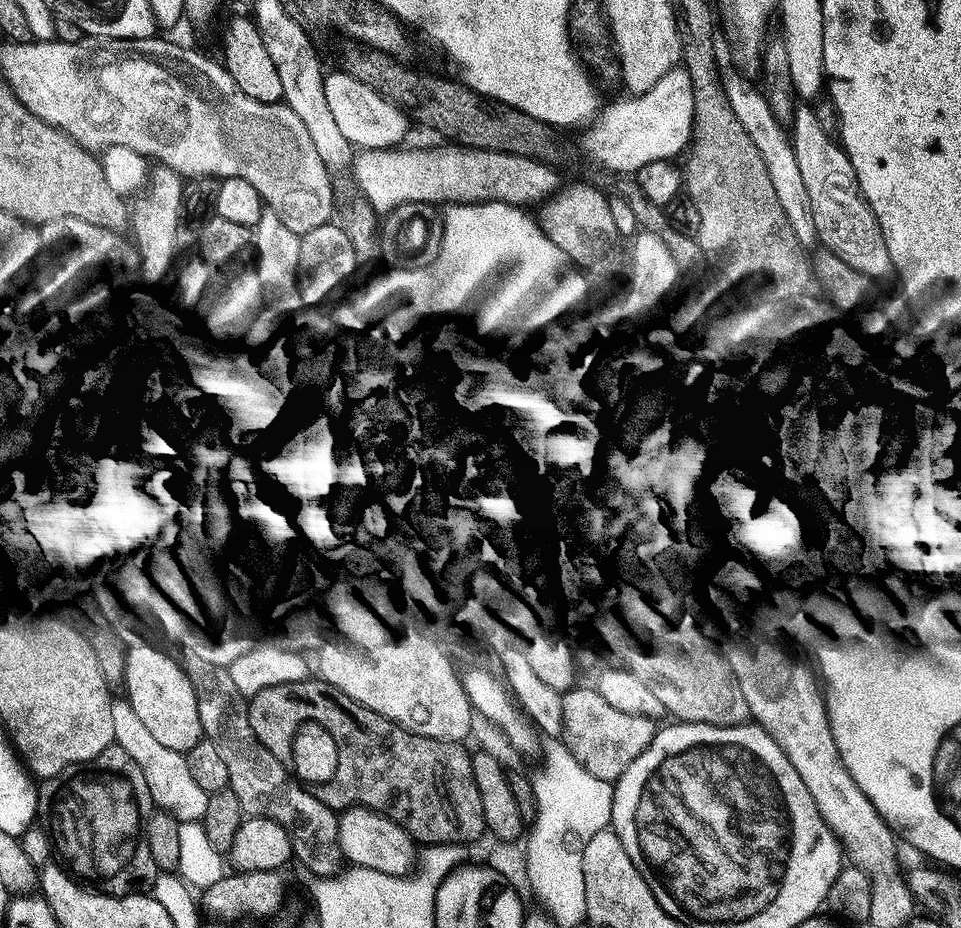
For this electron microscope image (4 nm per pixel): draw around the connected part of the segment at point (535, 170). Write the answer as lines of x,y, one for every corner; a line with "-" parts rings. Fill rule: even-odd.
461,146
448,147
359,149
350,174
359,190
366,194
365,201
378,214
393,213
405,204
427,206
449,198
459,198
464,202
504,200
517,206
532,206
528,204
543,202
549,196
555,196
562,187
555,167
530,157

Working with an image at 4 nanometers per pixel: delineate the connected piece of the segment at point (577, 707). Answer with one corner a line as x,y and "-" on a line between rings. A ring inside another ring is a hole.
573,686
563,693
562,726
564,727
562,740
563,743
568,743
568,748
572,751
571,759
590,774
594,774
594,778
602,778
609,782
614,782
628,769
630,762
634,762
634,758
638,758
638,754
642,754
642,750
650,746
658,731
657,721
637,714
624,714
617,707
610,706
602,694
592,686
589,688

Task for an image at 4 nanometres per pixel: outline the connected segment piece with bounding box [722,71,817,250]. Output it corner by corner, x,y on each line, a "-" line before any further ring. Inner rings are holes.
725,71
722,76
724,93
730,102
730,110
738,117
738,122
746,126
746,134
750,134
750,142
758,146
758,154
762,154
762,162
766,162
766,174
770,174
770,182
774,185
774,194
778,194
778,202
782,202
782,210
786,210
786,218
790,222
790,230
798,238
805,249
817,243
814,228
814,214
810,214
810,198
806,195
806,185
802,183
802,169
798,166
798,158
794,154
794,146
785,125
778,123
774,114
770,114
770,106
766,102
763,91
756,88
744,76
736,72

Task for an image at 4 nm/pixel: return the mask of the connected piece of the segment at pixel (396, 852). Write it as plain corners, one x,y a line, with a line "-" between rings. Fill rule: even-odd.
353,806
339,813
338,838
343,859
358,868
378,870
391,876
409,875
418,864
418,845
408,831
381,812

